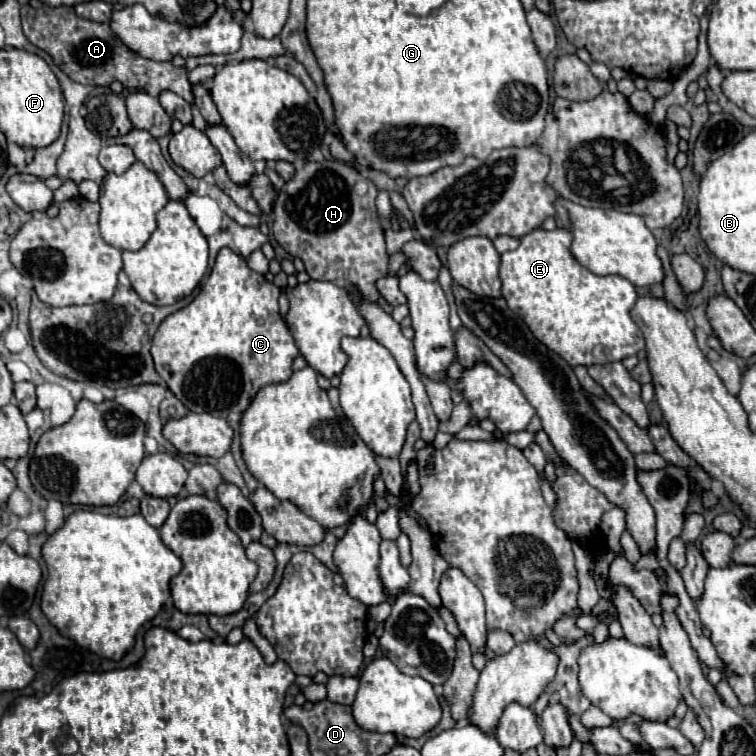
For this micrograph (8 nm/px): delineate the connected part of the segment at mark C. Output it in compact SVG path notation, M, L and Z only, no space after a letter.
M222 249L216 257L210 277L194 301L184 309L168 315L160 323L156 337L152 339L156 371L188 411L212 413L214 417L226 417L230 411L244 413L260 387L290 379L290 367L298 355L298 347L284 319L280 317L278 297L280 289L272 285L264 275L252 271L244 257L232 253L230 249Z

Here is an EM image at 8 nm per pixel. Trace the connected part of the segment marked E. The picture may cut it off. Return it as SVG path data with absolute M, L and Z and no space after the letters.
M534 229L520 239L518 249L502 253L500 281L502 297L508 307L518 313L530 327L534 337L548 349L558 353L568 365L606 365L612 361L622 361L628 355L636 355L644 349L644 337L638 325L630 317L630 309L636 303L636 287L620 275L596 275L584 269L570 253L572 233L566 229Z

